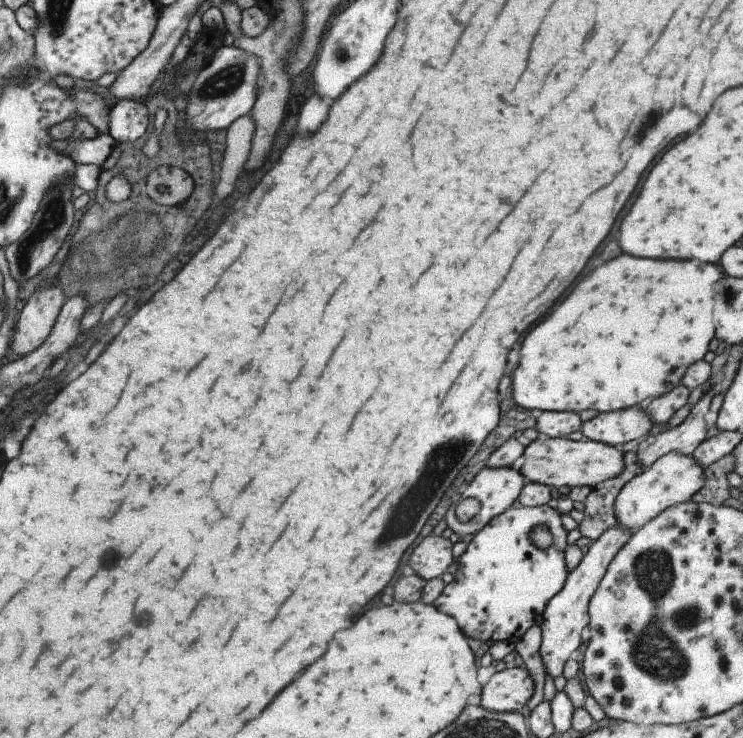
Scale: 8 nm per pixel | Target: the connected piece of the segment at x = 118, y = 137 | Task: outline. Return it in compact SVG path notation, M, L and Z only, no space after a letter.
M121 99L109 111L109 135L116 143L138 140L147 131L149 110L134 99Z

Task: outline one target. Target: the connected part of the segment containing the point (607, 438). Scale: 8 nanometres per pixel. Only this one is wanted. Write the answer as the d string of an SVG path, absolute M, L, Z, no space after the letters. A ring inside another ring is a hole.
M637 406L600 413L589 422L584 422L581 432L588 440L621 448L626 442L647 436L652 428L650 416Z

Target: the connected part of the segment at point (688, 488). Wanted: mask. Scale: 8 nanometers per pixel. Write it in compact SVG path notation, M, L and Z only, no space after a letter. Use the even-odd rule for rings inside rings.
M670 452L658 458L652 466L643 468L620 490L614 500L616 522L618 526L628 528L634 534L666 508L690 501L702 486L704 486L704 469L692 455L684 456L680 452Z

